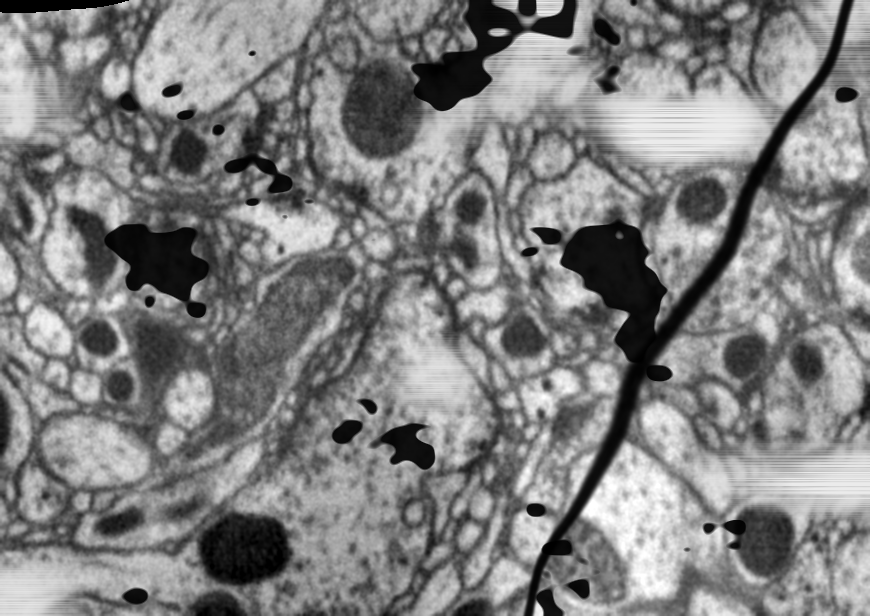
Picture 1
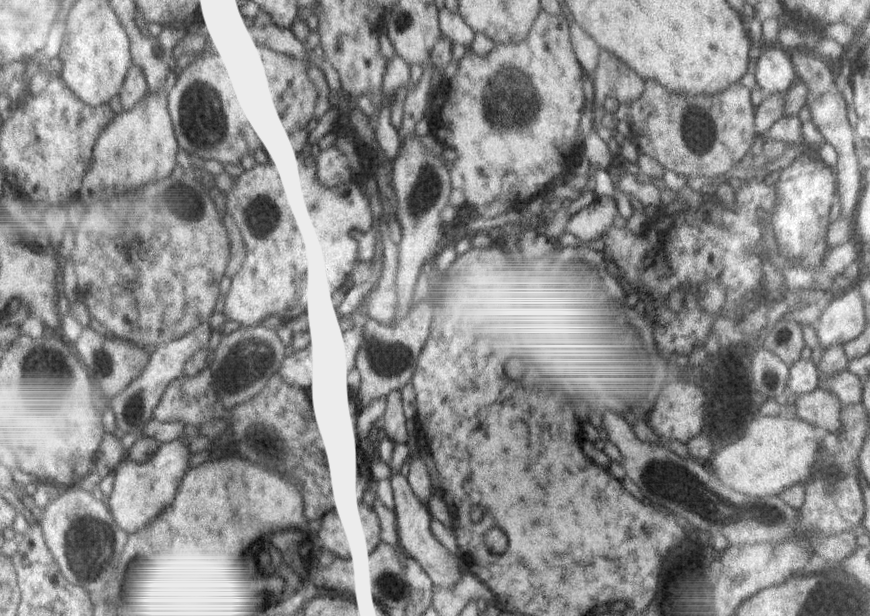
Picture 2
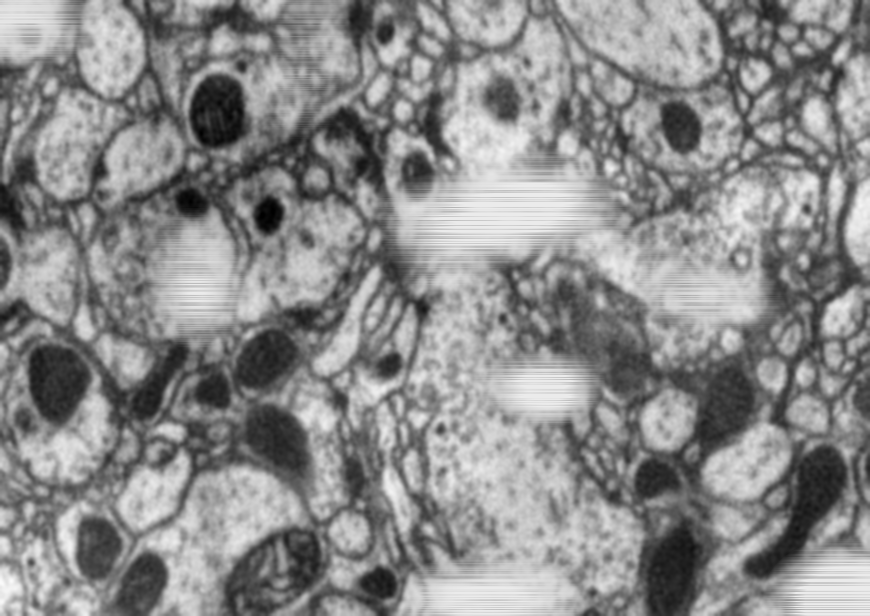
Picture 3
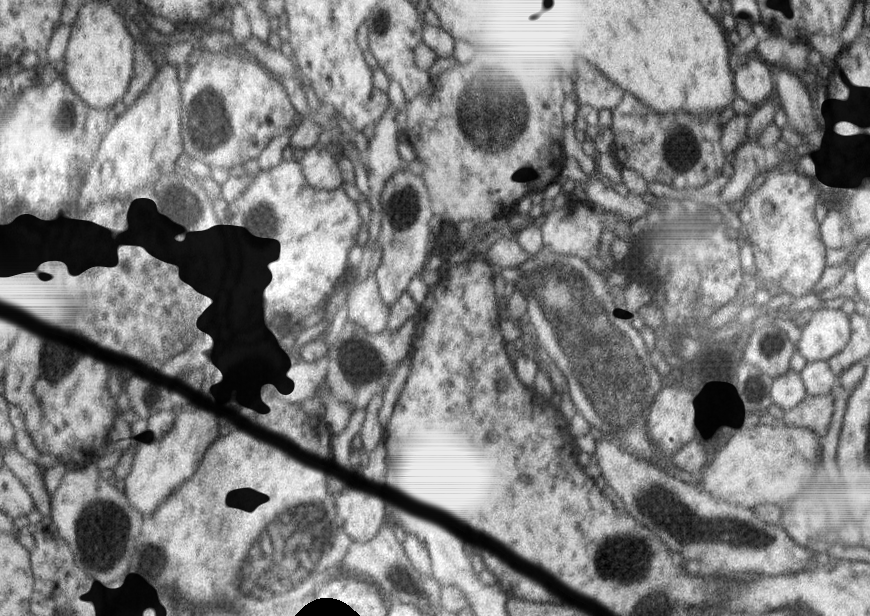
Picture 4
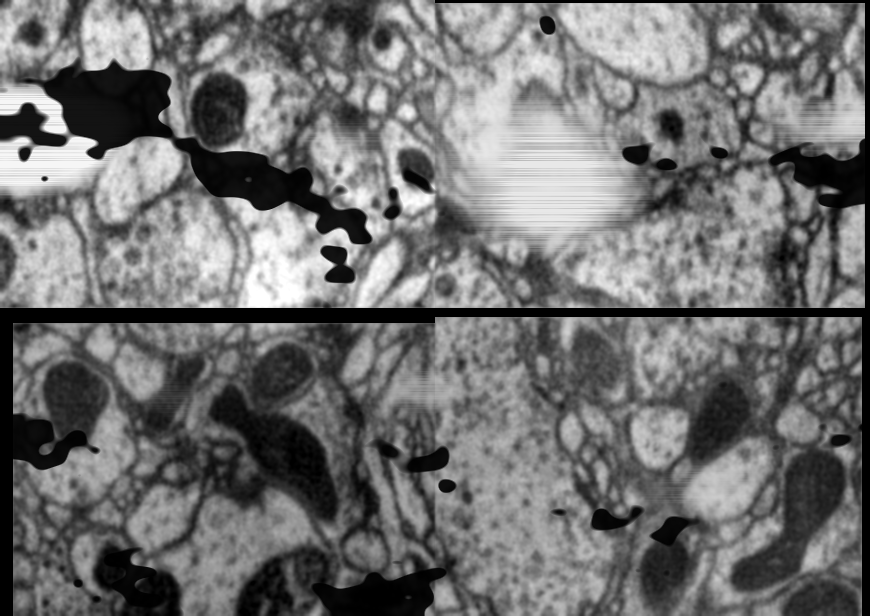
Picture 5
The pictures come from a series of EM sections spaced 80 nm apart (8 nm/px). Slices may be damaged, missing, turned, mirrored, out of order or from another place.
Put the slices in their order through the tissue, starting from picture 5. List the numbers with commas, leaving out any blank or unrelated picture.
5, 3, 2, 4, 1

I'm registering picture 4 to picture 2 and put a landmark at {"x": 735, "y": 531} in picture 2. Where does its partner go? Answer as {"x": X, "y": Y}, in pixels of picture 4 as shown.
{"x": 709, "y": 552}

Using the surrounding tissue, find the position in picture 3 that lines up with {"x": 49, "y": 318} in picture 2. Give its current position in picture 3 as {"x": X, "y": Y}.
{"x": 57, "y": 316}

